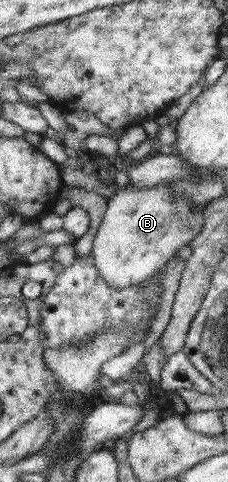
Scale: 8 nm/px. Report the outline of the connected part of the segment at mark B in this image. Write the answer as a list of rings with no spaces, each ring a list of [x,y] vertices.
[[[169,185],[138,190],[126,187],[109,201],[109,209],[95,238],[93,257],[102,277],[110,287],[122,291],[154,277],[182,247],[190,246],[204,230],[202,210],[192,208],[187,200],[171,195]]]

